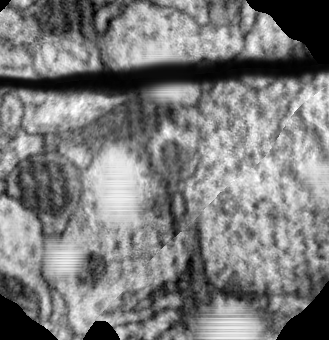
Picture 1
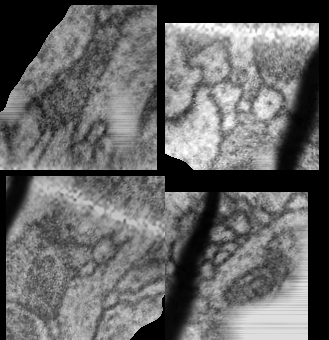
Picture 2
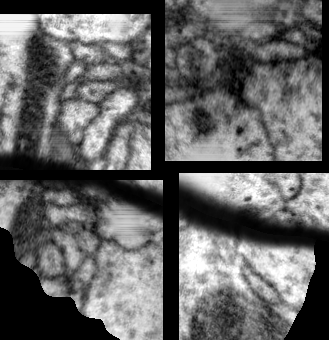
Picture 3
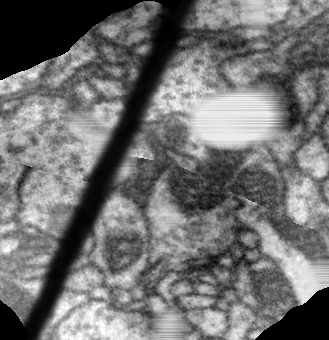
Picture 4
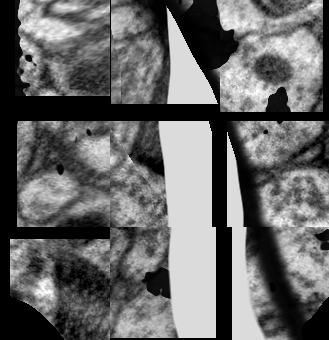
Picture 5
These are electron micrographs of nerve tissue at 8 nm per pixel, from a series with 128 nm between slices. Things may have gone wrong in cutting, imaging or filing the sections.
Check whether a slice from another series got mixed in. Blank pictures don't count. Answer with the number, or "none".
2

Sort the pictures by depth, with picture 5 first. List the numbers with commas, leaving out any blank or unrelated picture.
5, 1, 4, 3

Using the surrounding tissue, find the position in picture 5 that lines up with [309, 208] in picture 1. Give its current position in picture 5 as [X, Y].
[306, 273]

